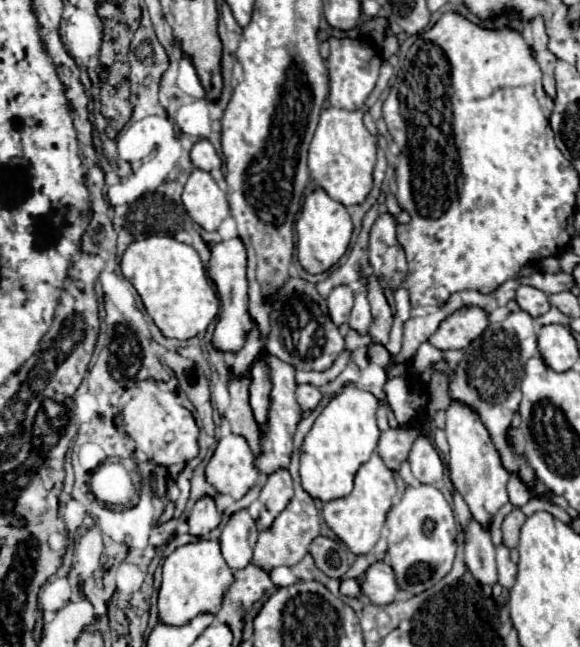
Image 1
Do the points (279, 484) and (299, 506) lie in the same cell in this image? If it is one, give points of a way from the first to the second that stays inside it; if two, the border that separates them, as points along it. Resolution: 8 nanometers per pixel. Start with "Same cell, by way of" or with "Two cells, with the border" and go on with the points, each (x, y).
Two cells, with the border (260, 529), (270, 528), (273, 520), (287, 507), (287, 504), (289, 504), (294, 496), (294, 482), (288, 468)

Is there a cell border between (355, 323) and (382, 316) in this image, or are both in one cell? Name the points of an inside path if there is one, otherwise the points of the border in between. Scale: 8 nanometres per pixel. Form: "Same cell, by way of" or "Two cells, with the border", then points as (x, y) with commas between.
Two cells, with the border (364, 290), (368, 298), (371, 314), (373, 317), (373, 321), (371, 322), (370, 328), (368, 329), (368, 335)

